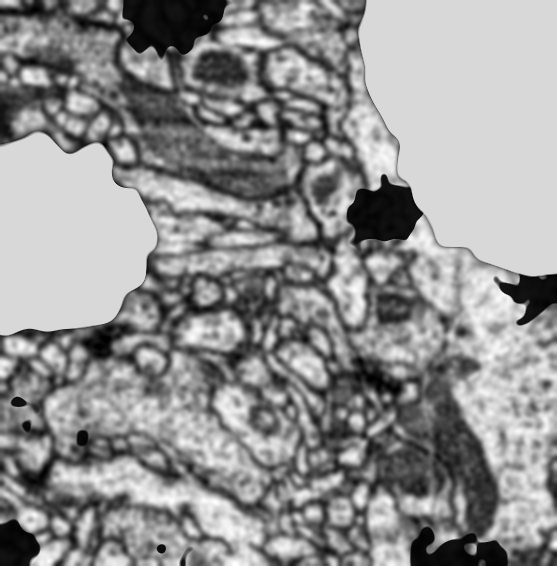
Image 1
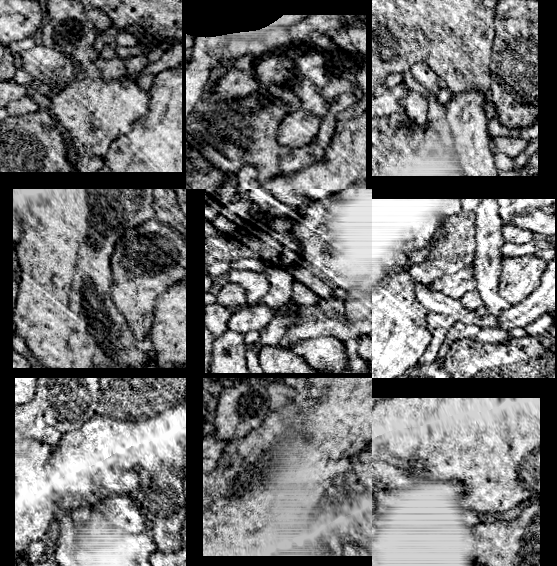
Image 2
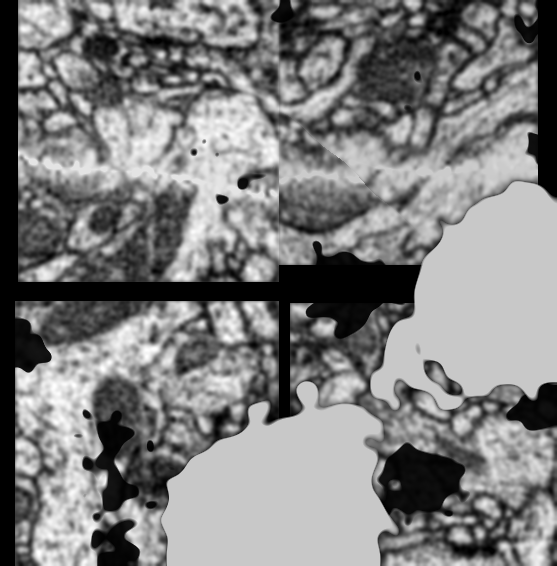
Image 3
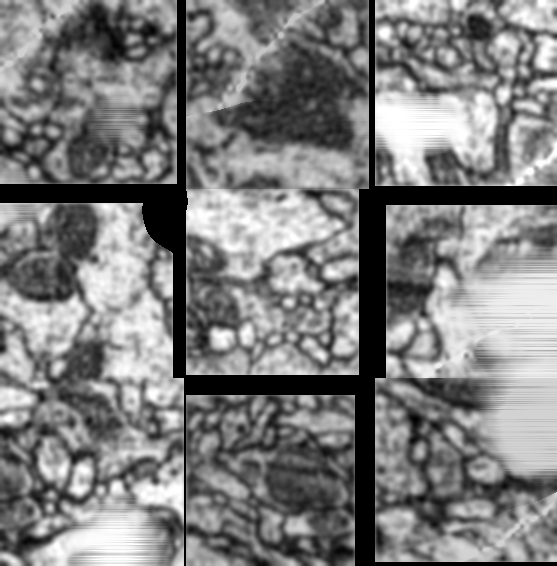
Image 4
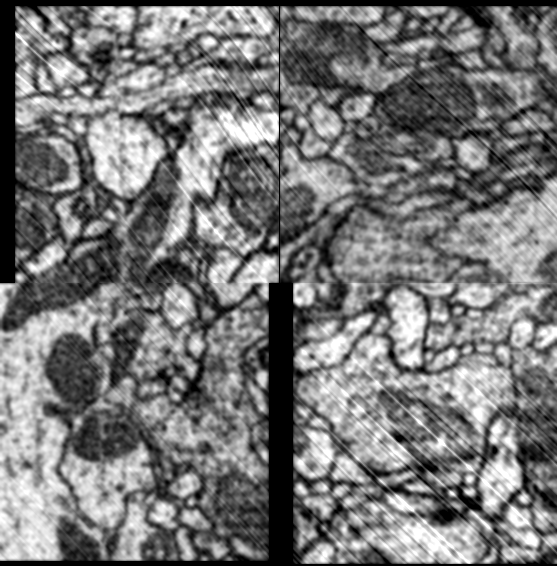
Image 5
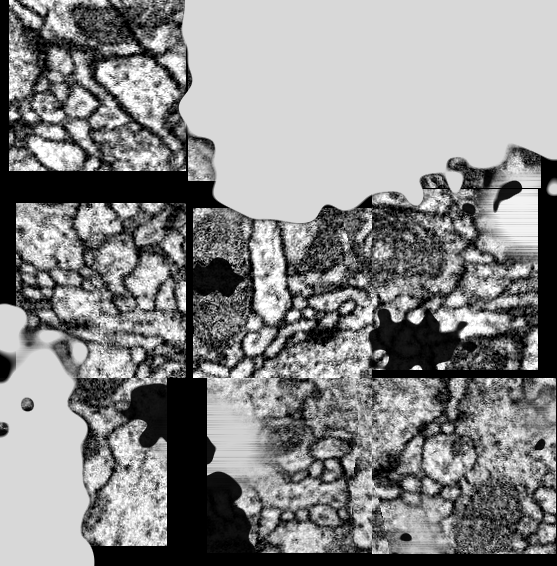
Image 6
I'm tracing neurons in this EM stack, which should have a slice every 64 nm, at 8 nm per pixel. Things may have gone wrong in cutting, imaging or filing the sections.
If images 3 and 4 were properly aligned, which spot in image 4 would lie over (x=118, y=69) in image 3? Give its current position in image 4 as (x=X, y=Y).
(x=468, y=43)

